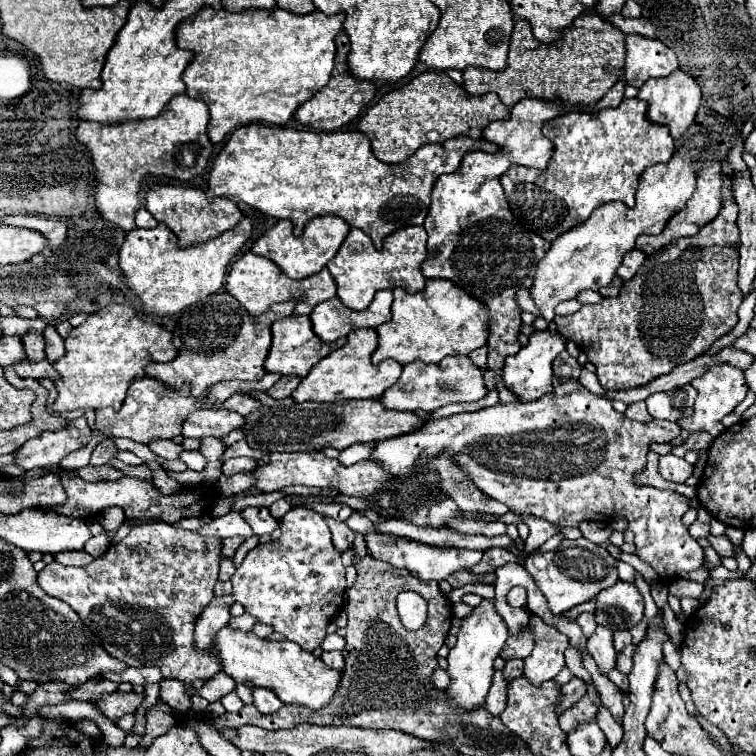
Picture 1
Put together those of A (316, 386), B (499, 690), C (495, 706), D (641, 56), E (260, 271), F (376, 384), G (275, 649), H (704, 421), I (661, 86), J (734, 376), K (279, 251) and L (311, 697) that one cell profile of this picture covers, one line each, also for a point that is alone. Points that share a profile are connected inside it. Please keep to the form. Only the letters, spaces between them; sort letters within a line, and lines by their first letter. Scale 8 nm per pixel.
A F
B C
D
E
G L
H J
I
K

